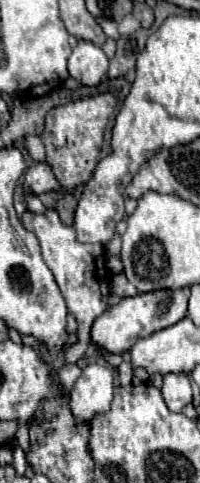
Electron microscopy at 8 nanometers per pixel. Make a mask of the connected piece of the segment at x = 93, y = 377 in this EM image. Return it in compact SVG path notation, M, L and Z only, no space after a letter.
M88 365L70 391L70 411L76 423L90 423L94 415L104 415L112 403L112 371Z

